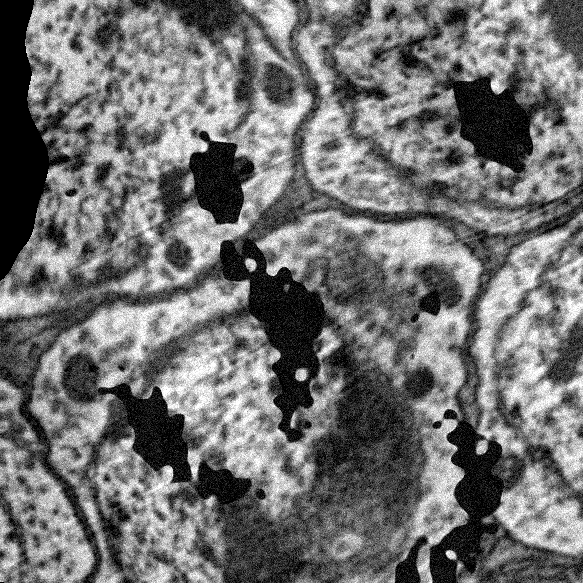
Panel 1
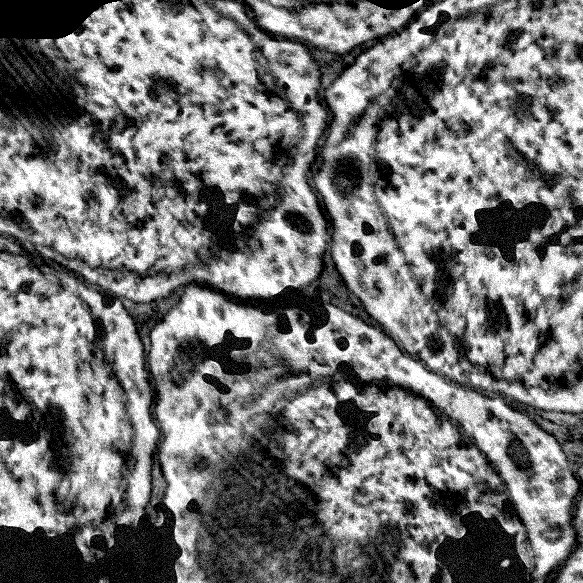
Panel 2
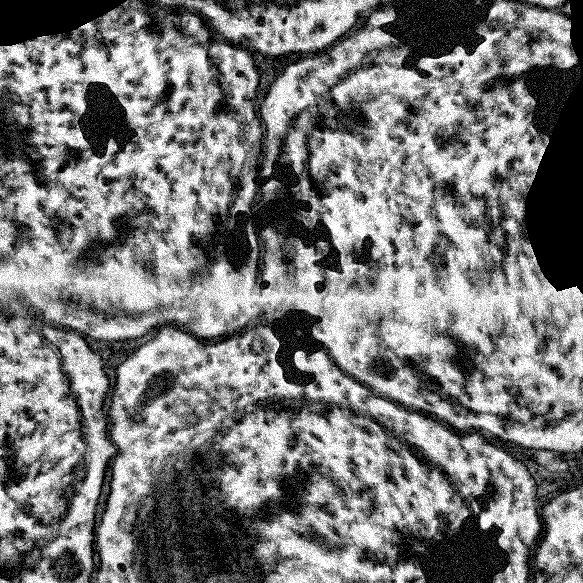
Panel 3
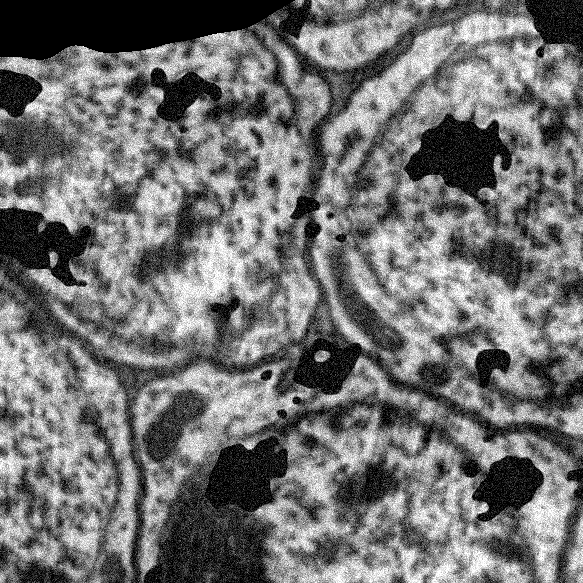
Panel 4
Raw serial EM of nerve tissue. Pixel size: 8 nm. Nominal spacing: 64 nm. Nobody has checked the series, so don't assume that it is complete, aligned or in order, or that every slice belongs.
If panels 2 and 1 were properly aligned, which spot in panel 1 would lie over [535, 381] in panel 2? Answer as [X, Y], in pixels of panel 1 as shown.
[57, 280]

